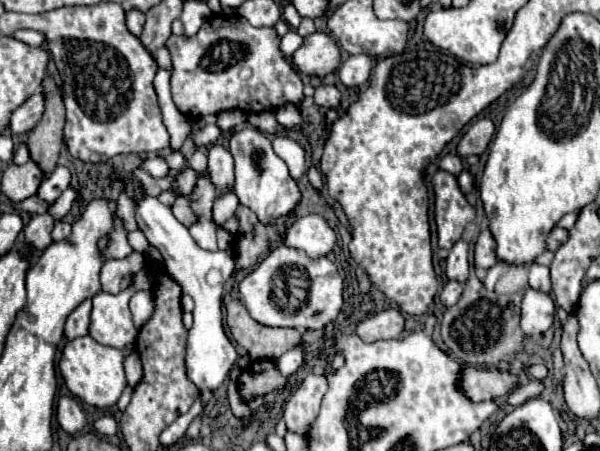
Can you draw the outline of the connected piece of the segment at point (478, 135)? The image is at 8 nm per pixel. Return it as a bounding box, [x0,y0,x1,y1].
[457,118,495,158]

